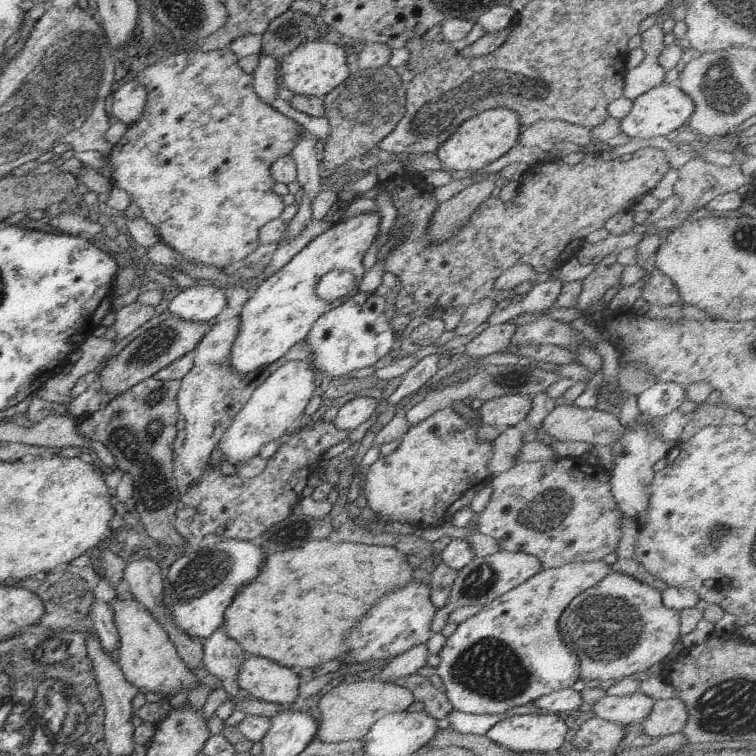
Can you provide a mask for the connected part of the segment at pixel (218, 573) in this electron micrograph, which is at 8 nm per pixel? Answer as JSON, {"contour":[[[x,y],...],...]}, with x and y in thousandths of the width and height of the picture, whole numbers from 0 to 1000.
{"contour":[[[296,712],[282,725],[265,725],[235,738],[217,767],[213,796],[229,813],[228,821],[249,841],[272,845],[295,828],[303,800],[320,776],[331,771],[351,745],[349,728],[321,713]]]}

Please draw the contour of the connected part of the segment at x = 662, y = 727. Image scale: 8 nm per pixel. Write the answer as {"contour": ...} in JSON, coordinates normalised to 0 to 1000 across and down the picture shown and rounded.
{"contour":[[[899,923],[869,926],[862,940],[848,956],[853,972],[870,979],[902,968],[909,955],[909,938]]]}

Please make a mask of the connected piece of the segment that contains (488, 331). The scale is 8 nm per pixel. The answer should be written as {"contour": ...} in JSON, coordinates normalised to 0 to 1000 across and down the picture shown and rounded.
{"contour":[[[671,426],[655,433],[638,433],[632,437],[632,444],[627,444],[616,456],[616,471],[640,474],[640,471],[667,464],[675,458],[676,446],[684,434],[681,429]]]}

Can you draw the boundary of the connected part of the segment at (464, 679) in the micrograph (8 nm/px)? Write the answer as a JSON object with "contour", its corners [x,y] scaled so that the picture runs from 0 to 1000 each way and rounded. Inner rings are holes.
{"contour":[[[762,742],[739,751],[716,754],[708,762],[696,767],[696,771],[688,772],[684,778],[669,783],[669,787],[661,788],[652,796],[648,796],[648,799],[638,804],[636,810],[632,810],[632,813],[624,815],[612,825],[606,827],[606,831],[601,833],[601,839],[590,845],[590,853],[581,865],[585,876],[578,884],[578,892],[585,897],[587,907],[590,909],[589,918],[601,939],[612,943],[623,943],[626,946],[667,944],[684,934],[693,934],[700,929],[706,930],[717,921],[755,909],[767,897],[767,880],[765,880],[765,870],[759,868],[758,864],[754,864],[754,860],[745,852],[743,844],[738,837],[738,820],[741,819],[743,810],[749,806],[749,802],[751,802],[751,799],[754,799],[763,787],[767,787],[770,783],[786,776],[794,767],[806,762],[810,757],[811,754],[808,749],[802,746],[799,742]]]}

